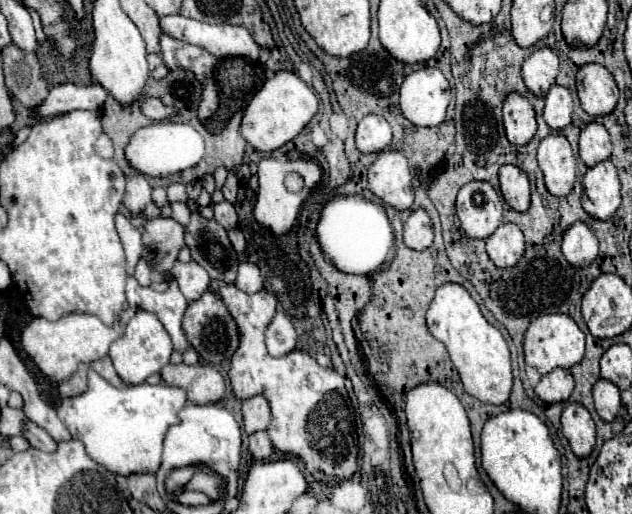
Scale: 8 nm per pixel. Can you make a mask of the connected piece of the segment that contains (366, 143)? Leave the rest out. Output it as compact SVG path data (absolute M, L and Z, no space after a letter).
M366 115L356 129L356 147L362 153L378 153L392 141L392 127L380 115Z

